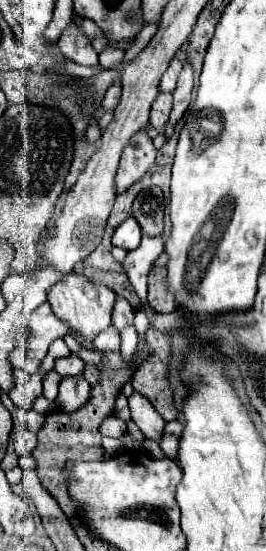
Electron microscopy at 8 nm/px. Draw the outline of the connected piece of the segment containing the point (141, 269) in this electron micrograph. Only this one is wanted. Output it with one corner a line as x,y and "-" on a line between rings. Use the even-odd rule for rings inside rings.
144,237
140,247
130,251
122,263
134,291
142,301
146,301
146,275
162,251
164,251
162,237

